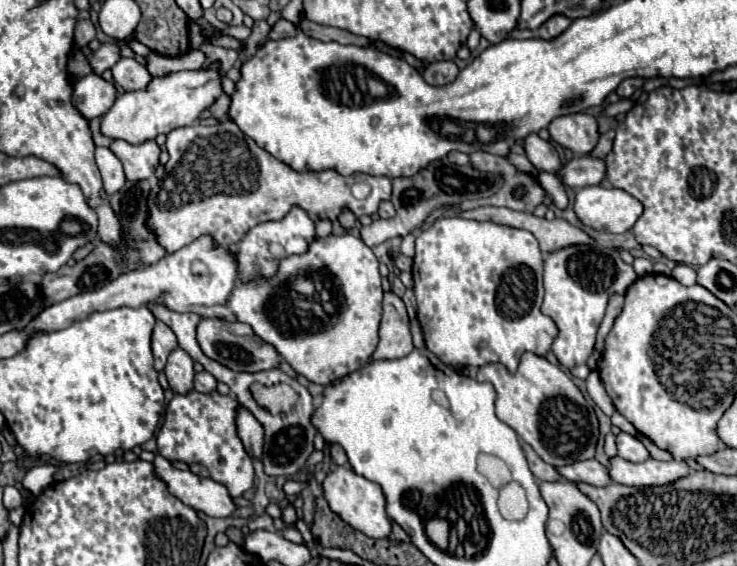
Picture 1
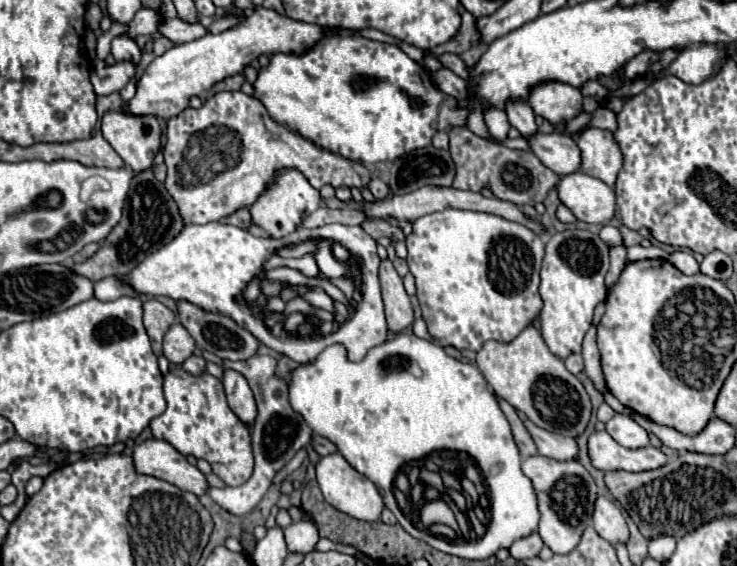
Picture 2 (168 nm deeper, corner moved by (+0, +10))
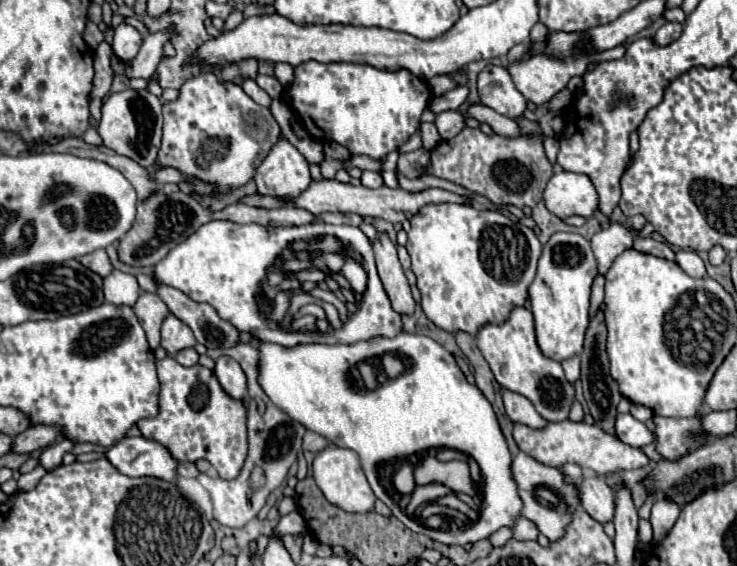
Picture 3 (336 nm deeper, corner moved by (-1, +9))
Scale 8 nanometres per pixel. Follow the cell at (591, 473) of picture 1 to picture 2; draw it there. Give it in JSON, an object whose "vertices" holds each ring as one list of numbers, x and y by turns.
{"vertices":[[516,411,516,413,518,413,518,417,522,419,524,427,528,429,530,437,534,439,534,443,536,443,540,455,552,457,552,459,558,459,558,461,574,461,574,459,576,459,578,447,576,447,576,441,574,441,572,437,564,437,564,435,546,431,546,429,542,429,542,427,534,425,524,413,520,413,520,411]]}

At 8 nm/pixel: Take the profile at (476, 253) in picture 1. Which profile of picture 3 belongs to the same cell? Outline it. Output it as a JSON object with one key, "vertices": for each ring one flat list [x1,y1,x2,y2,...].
{"vertices":[[463,204,423,206,411,218,411,232,405,248,413,262,411,270,417,276,417,288,421,292,421,308,425,316,445,332,467,332,473,338,485,324,503,324,515,306,525,306,543,250,537,234,531,228,499,212,475,210,473,206]]}

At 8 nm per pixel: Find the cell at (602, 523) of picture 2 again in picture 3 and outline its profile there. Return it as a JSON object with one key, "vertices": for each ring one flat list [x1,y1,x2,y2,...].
{"vertices":[[601,476,581,480,579,492,581,492,581,508,591,518,595,518,599,524,613,522,613,518,615,518,615,494]]}

